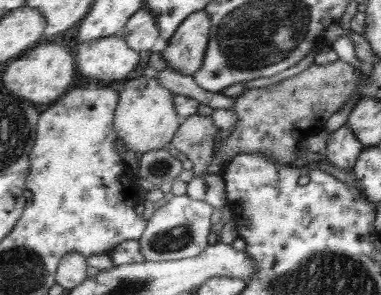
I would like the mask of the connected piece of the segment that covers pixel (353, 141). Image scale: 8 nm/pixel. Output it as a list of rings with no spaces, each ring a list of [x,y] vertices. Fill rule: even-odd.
[[[346,123],[339,131],[332,133],[328,138],[328,147],[325,150],[328,160],[338,166],[337,170],[345,177],[347,168],[354,168],[364,152],[364,143],[355,135]]]

